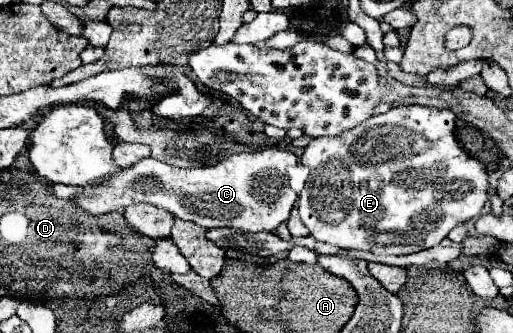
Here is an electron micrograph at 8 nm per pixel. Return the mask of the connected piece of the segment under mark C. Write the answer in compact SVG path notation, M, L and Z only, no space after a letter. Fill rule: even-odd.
M265 148L265 150L257 150L257 152L237 152L237 154L227 156L225 160L219 160L217 164L203 166L203 168L187 168L187 170L175 168L175 166L159 162L155 158L143 158L141 162L135 162L129 168L117 170L117 174L113 174L113 178L109 178L109 182L81 186L81 194L77 194L73 198L73 204L87 214L101 216L101 214L109 214L115 210L123 210L131 204L143 202L143 204L163 208L163 210L171 212L175 218L195 222L203 228L227 226L227 228L235 228L235 230L243 230L243 232L261 232L261 230L273 232L279 224L287 222L289 212L297 200L297 194L291 190L289 178L287 178L287 168L291 164L293 166L297 164L295 154L277 150L277 148Z

